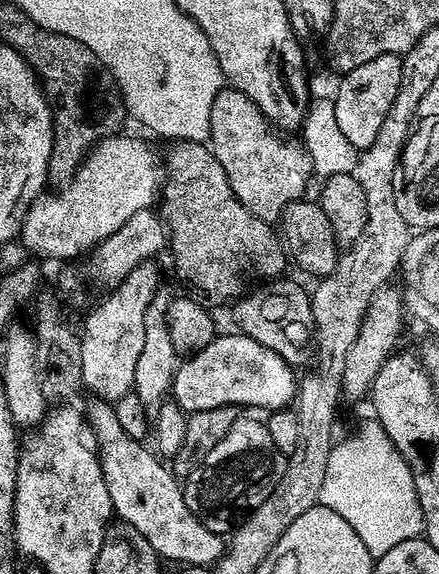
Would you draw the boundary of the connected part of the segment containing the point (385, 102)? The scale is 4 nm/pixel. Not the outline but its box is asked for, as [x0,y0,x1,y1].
[331,52,403,150]

